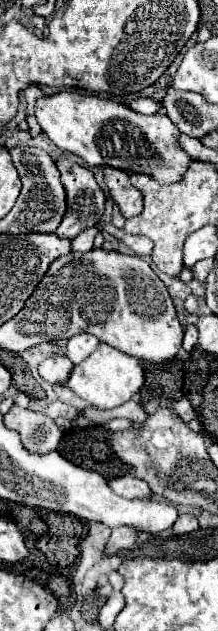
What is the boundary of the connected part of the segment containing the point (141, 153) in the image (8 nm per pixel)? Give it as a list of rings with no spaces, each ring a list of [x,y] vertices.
[[[61,91],[51,97],[41,97],[35,107],[35,117],[43,129],[43,133],[63,151],[69,151],[81,159],[85,159],[87,165],[101,165],[101,167],[113,167],[127,173],[147,173],[155,177],[157,183],[171,185],[179,183],[183,175],[187,173],[191,165],[191,157],[183,151],[179,145],[179,129],[165,113],[155,115],[141,115],[133,109],[129,109],[123,103],[117,103],[113,99],[103,99],[95,95],[81,95],[81,93],[69,93]]]

